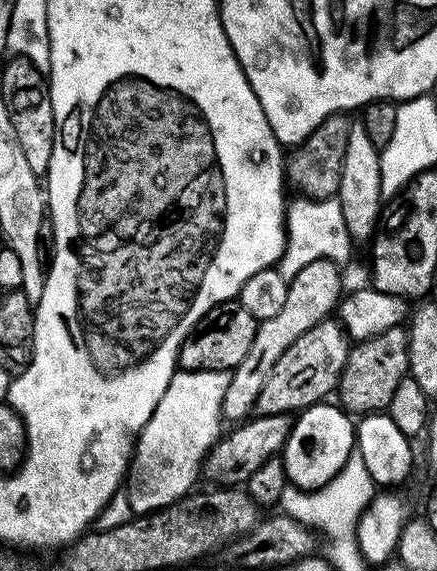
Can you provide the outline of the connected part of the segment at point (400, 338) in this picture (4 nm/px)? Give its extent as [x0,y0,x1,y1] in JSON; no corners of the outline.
[337,327,409,414]

